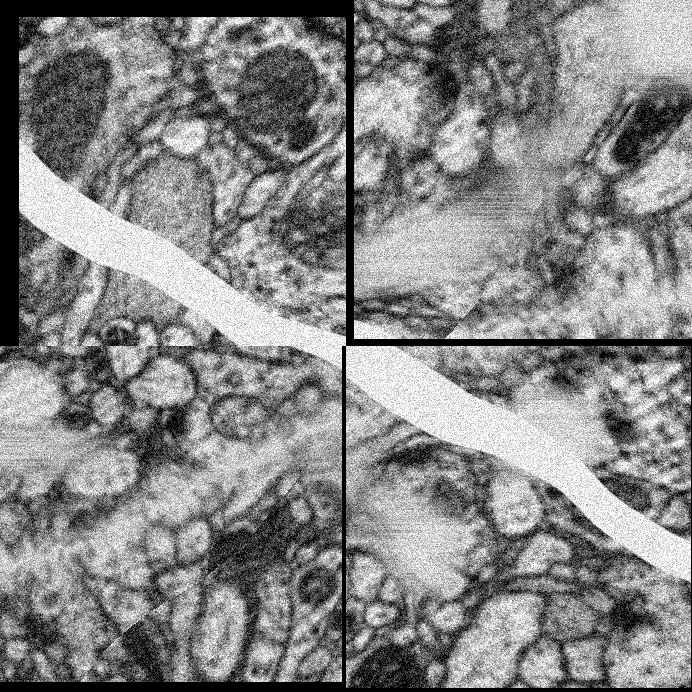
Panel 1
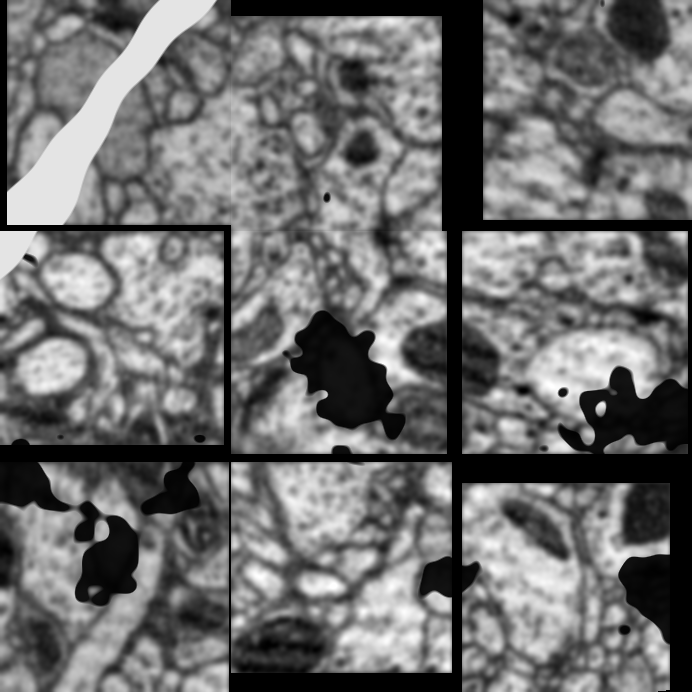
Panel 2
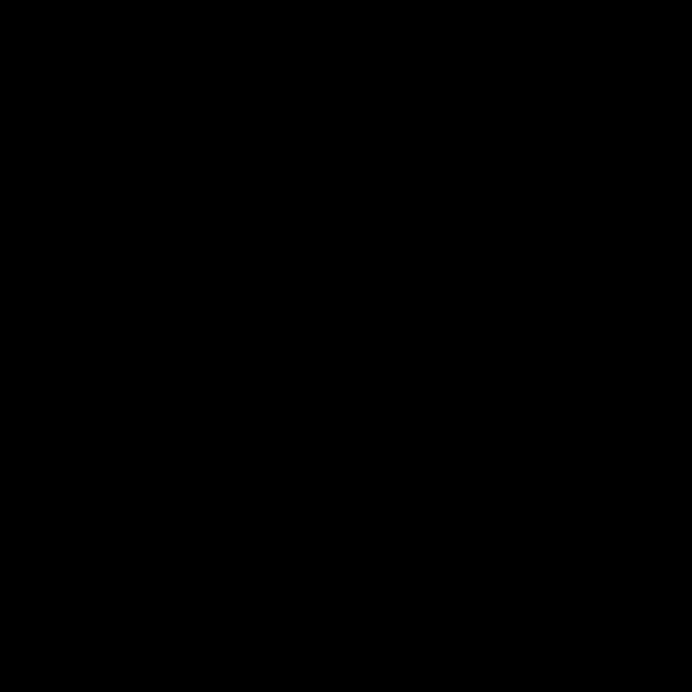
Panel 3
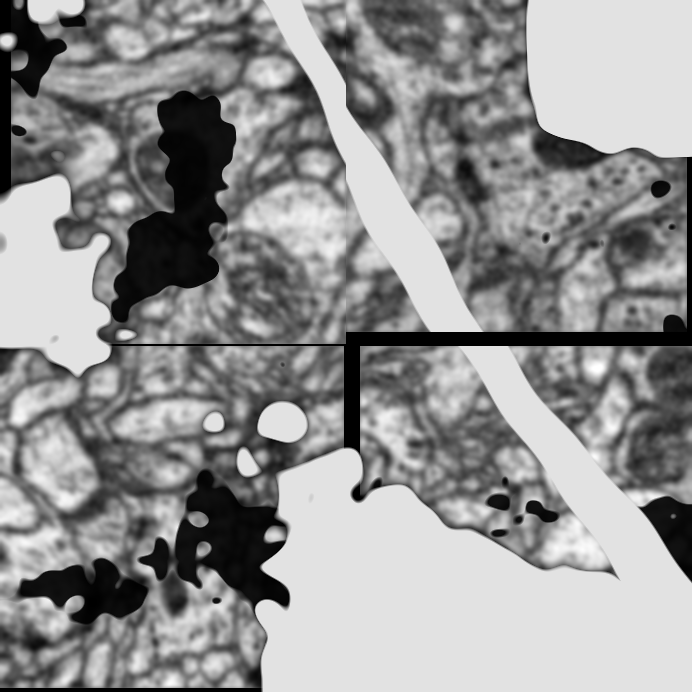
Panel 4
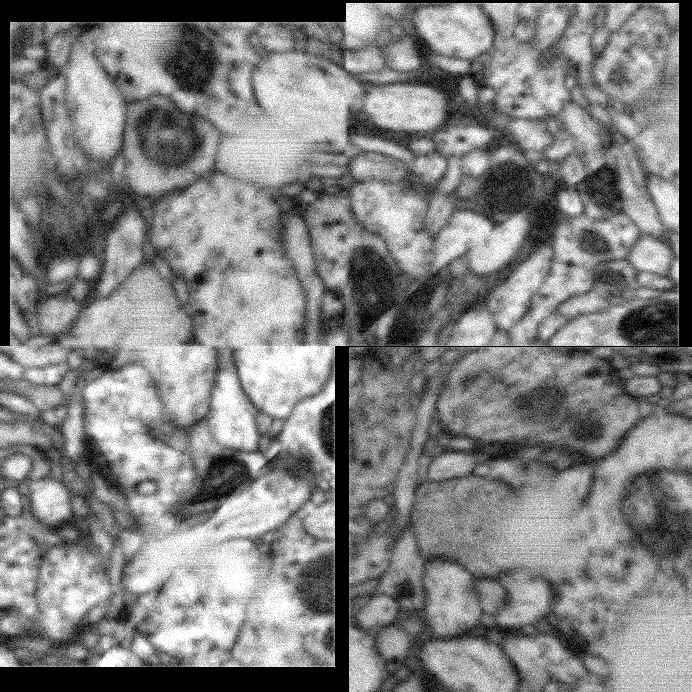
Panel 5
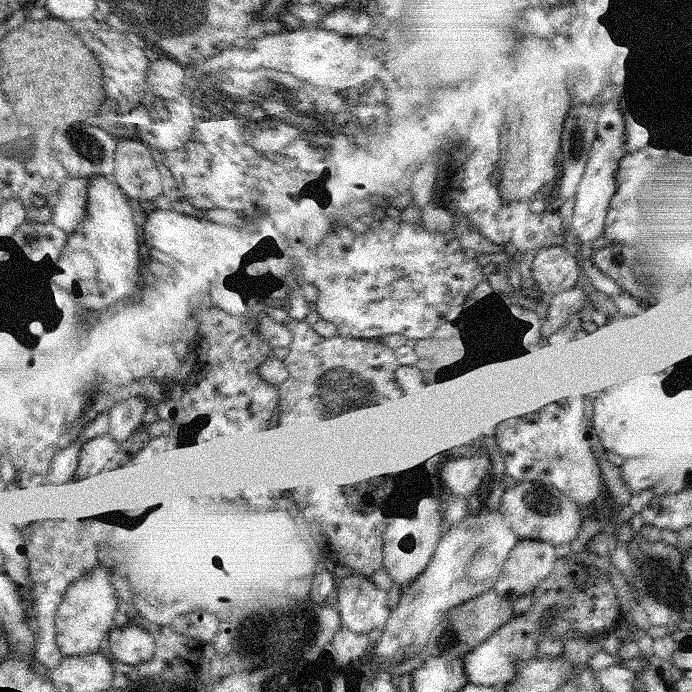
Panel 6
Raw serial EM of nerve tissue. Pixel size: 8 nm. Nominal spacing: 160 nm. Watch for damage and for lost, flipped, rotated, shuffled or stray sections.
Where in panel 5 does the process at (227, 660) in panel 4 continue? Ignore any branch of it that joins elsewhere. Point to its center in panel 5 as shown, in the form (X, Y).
(652, 256)

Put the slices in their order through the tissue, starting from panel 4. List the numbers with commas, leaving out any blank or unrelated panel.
4, 6, 1, 5, 2

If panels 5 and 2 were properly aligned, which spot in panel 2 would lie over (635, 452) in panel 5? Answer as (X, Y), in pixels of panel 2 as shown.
(226, 89)

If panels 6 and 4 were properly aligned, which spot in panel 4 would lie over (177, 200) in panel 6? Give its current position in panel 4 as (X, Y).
(126, 386)

